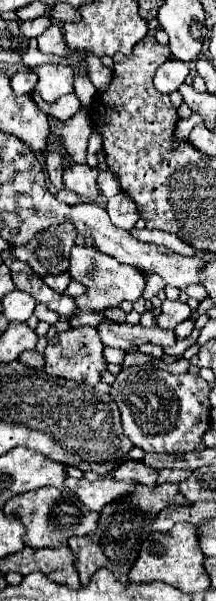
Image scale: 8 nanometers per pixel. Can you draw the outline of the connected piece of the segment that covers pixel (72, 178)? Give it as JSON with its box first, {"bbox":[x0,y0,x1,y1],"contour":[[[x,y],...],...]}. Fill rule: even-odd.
{"bbox":[63,163,99,201],"contour":[[[73,163],[73,165],[69,165],[65,169],[63,183],[65,183],[67,189],[75,191],[81,199],[93,201],[99,195],[97,175],[99,175],[99,167],[89,167],[89,165]]]}

